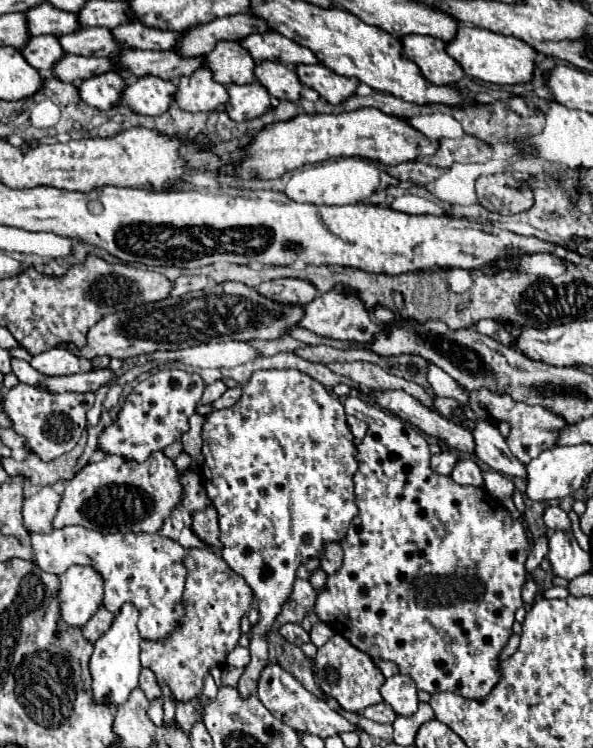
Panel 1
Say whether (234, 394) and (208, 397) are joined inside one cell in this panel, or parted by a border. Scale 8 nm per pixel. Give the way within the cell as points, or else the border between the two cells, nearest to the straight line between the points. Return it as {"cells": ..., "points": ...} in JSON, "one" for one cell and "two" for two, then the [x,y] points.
{"cells":"two","points":[[213,404],[228,388]]}

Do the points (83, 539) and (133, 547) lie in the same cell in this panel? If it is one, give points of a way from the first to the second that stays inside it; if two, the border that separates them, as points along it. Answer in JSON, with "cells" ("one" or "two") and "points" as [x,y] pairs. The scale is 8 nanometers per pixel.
{"cells":"one","points":[[108,552]]}

